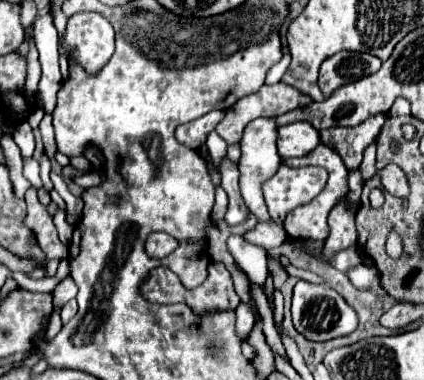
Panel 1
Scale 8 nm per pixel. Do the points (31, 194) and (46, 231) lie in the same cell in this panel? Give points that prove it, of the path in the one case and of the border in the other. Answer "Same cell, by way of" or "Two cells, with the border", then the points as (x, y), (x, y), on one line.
Same cell, by way of (39, 214)

